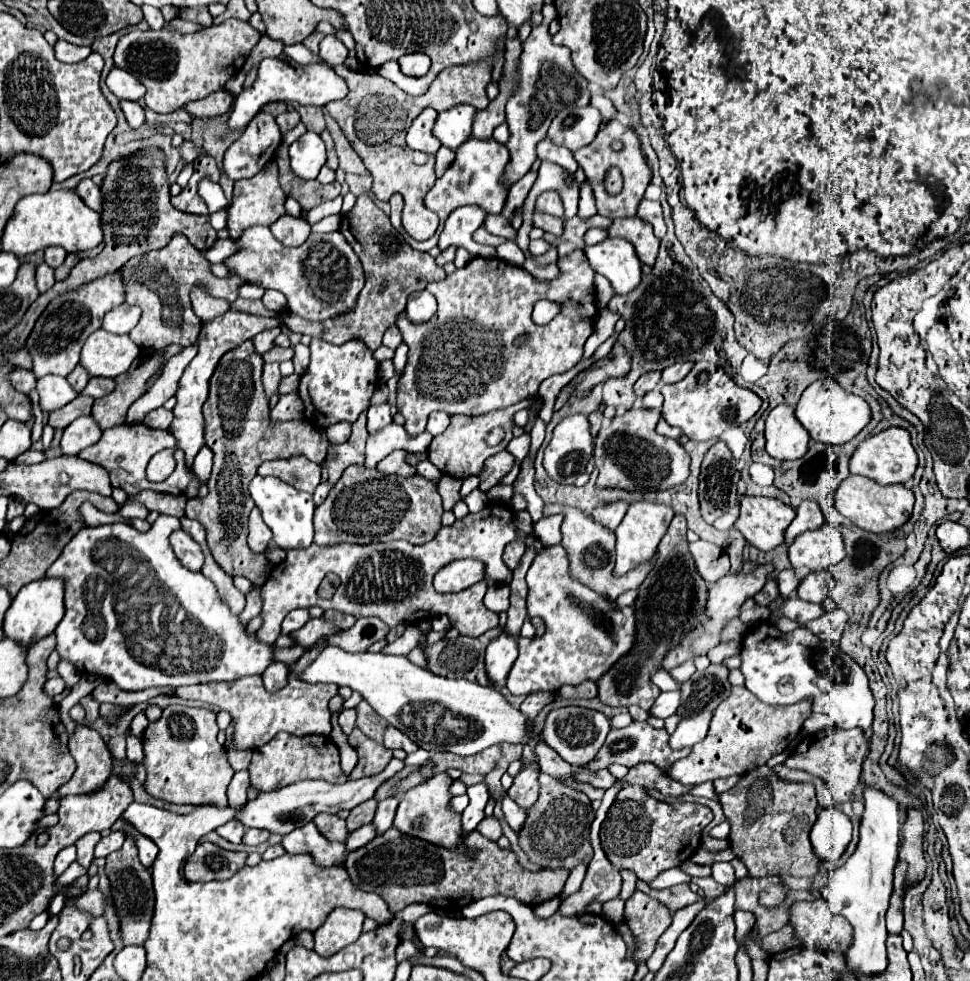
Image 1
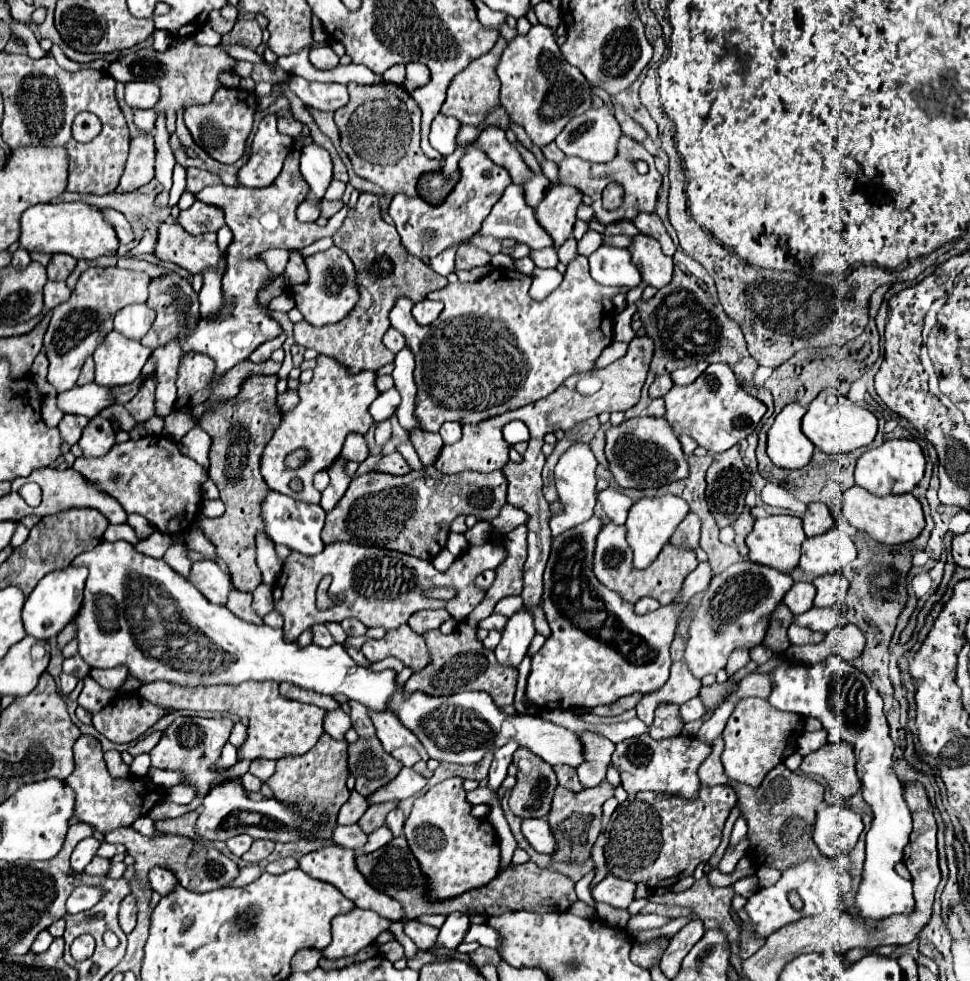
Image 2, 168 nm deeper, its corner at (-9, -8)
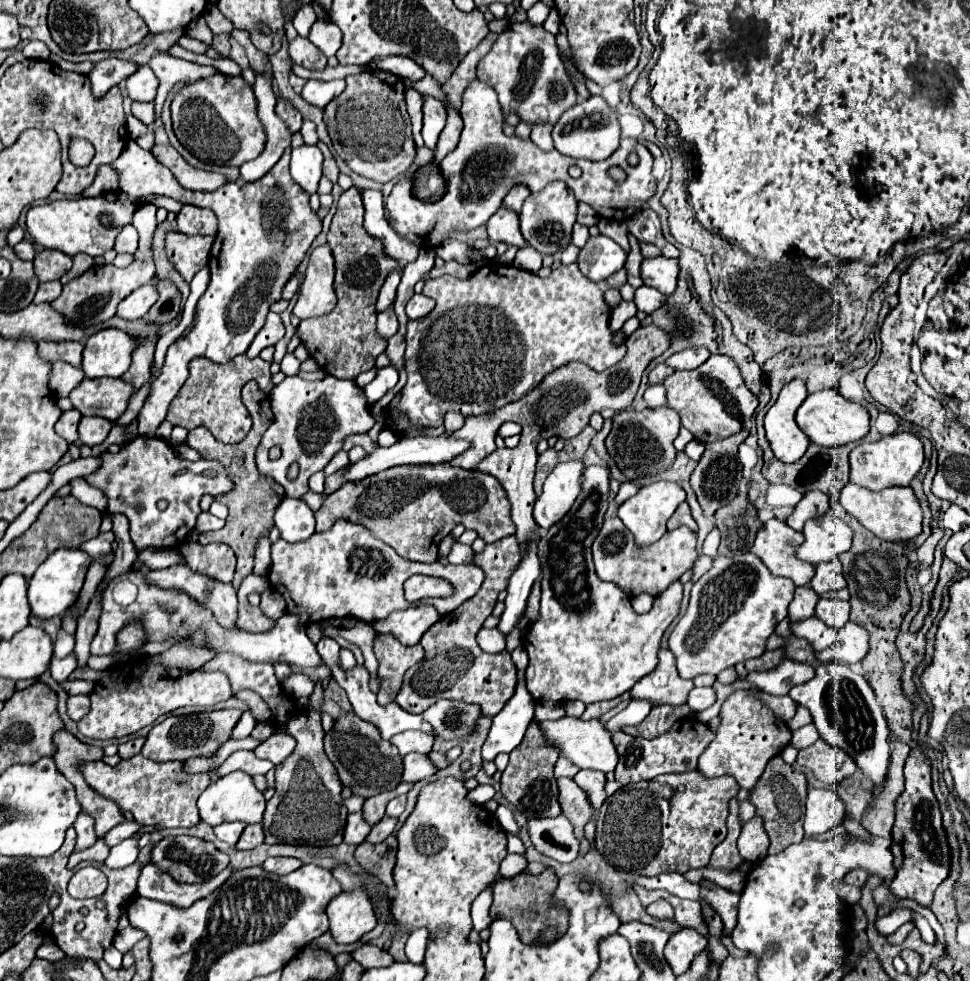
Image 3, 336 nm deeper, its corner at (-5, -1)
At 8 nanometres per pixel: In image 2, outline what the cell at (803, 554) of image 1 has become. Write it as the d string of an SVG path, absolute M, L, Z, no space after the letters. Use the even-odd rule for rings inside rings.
M838 527L828 529L822 535L808 537L802 545L798 567L812 575L826 575L842 571L850 561L856 559L856 547L852 539Z

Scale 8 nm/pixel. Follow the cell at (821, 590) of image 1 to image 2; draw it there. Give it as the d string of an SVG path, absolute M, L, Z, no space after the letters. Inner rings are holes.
M838 573L838 575L820 575L812 581L812 585L816 587L814 605L816 607L834 607L838 601L842 601L846 597L850 583L844 577L844 573Z

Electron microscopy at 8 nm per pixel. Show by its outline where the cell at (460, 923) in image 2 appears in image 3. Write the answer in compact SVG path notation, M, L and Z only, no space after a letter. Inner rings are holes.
M418 928L410 934L408 942L406 942L406 956L410 962L422 964L424 960L424 948L426 944L432 940L432 932L428 928Z

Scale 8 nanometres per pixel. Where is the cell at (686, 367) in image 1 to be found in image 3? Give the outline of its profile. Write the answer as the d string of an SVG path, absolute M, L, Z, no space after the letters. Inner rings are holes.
M688 348L670 356L666 364L674 370L694 370L700 364L704 364L708 358L710 358L710 352L706 348Z

